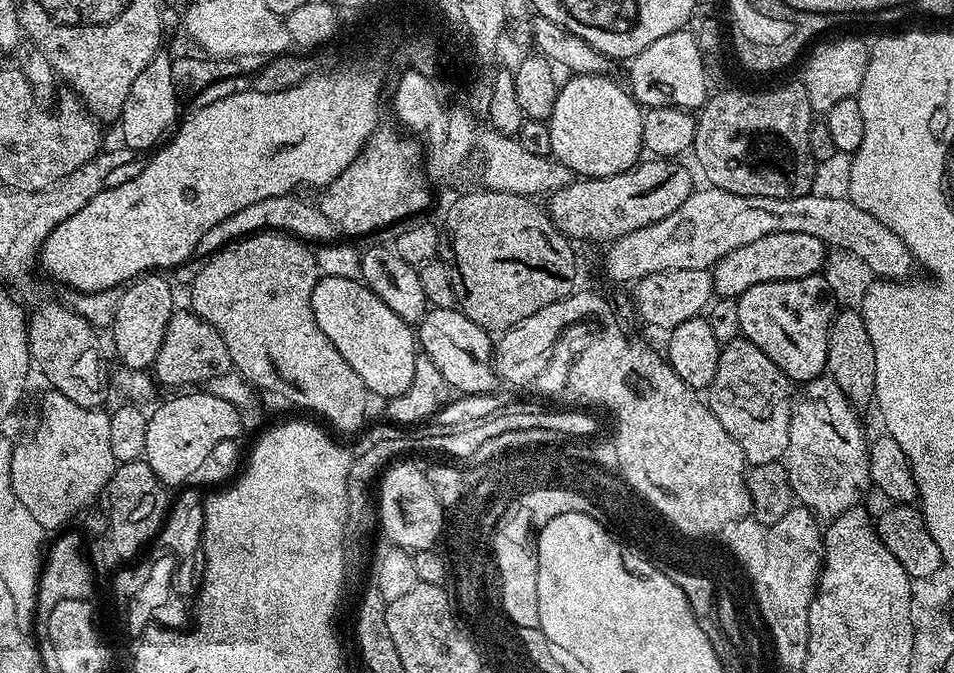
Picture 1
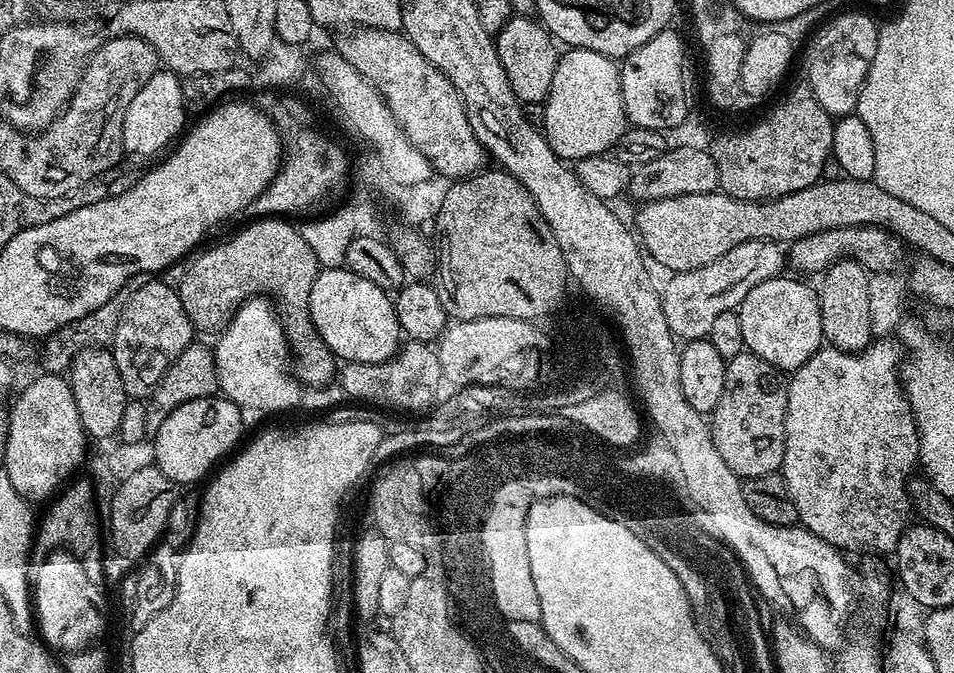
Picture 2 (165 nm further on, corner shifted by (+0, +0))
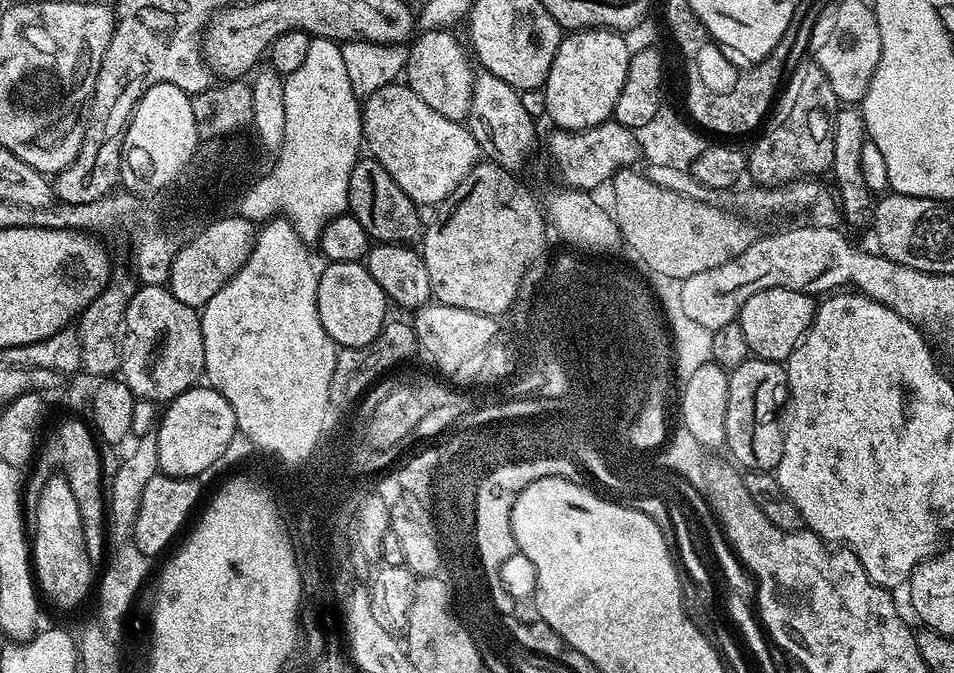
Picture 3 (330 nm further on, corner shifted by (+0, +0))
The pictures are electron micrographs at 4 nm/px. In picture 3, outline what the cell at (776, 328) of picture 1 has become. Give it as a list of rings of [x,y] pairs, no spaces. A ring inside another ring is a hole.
[[[789,288],[762,290],[758,294],[754,294],[754,298],[746,298],[738,322],[742,326],[742,334],[746,334],[746,346],[749,353],[757,360],[787,361],[789,354],[800,344],[800,339],[807,334],[808,327],[811,326],[812,320],[816,317],[817,307],[817,301],[807,292],[799,292]]]

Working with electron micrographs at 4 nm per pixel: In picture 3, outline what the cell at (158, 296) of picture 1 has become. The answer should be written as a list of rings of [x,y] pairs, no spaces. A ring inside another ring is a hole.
[[[143,285],[137,287],[136,293],[130,298],[130,302],[126,306],[126,314],[124,315],[124,327],[122,329],[122,343],[120,346],[120,370],[119,375],[122,377],[124,385],[142,400],[155,400],[157,405],[167,405],[169,400],[178,398],[178,394],[182,394],[186,390],[197,387],[201,383],[204,376],[204,363],[206,362],[206,350],[202,342],[202,326],[200,325],[200,312],[197,309],[186,306],[186,302],[178,302],[178,298],[174,298],[174,294],[165,285]]]

